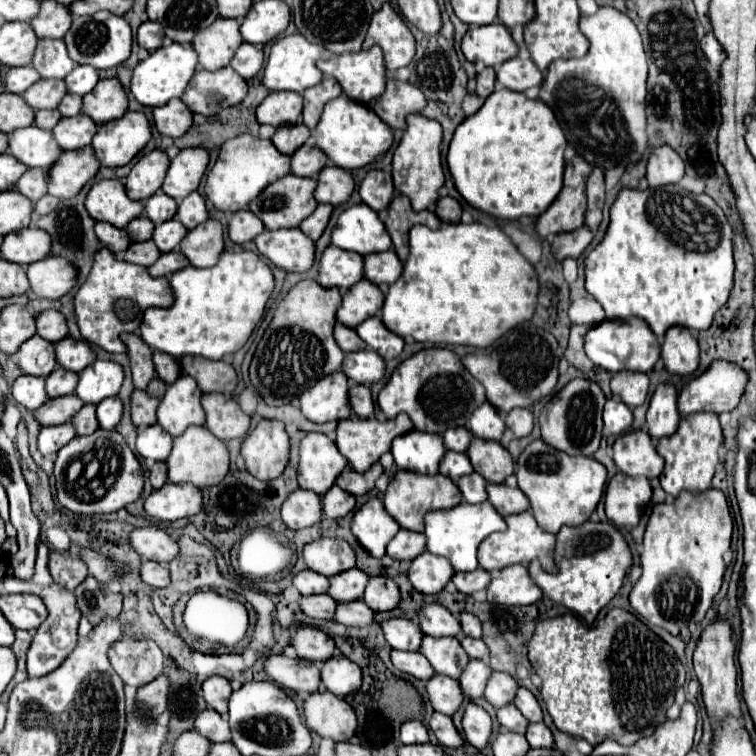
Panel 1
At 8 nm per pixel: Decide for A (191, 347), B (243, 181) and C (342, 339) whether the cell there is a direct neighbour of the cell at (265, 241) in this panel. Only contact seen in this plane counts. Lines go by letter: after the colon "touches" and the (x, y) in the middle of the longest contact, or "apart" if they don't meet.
A: touches (261, 255)
B: apart
C: apart

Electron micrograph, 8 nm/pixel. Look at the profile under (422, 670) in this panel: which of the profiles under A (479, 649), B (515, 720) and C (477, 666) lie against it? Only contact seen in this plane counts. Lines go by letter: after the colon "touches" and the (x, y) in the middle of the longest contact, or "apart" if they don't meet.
A: apart
B: apart
C: apart

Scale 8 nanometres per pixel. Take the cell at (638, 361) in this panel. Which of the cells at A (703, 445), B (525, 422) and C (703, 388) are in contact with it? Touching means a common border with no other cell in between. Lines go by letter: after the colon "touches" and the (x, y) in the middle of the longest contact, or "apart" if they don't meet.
A: apart
B: apart
C: apart

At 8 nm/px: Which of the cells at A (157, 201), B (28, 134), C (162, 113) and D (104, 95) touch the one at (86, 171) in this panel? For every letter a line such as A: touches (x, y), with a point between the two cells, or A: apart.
A: apart
B: touches (55, 161)
C: apart
D: apart

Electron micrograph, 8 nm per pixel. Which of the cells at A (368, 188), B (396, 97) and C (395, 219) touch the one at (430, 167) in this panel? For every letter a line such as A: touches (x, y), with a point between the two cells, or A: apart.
A: touches (392, 180)
B: touches (407, 115)
C: touches (411, 205)

